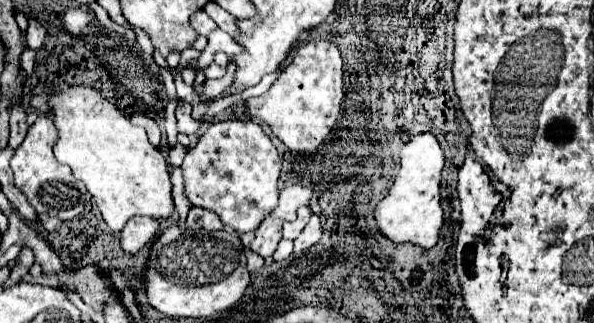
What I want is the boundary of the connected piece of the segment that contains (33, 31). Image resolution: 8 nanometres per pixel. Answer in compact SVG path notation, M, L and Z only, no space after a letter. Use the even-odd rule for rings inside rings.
M30 17L30 19L28 19L28 29L26 29L26 33L28 33L28 47L30 47L30 49L42 47L42 43L44 43L44 39L46 39L46 29L44 29L44 25L42 25L40 21L36 21L34 17Z

